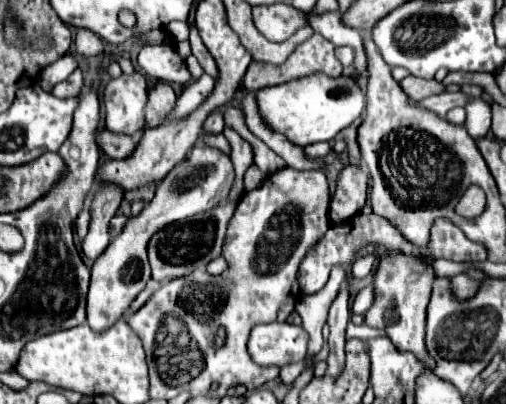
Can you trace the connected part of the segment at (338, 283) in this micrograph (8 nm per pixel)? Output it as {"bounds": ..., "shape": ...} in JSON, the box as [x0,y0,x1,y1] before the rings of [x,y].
{"bounds":[296,266,346,356],"shape":[[[334,266],[330,272],[330,280],[322,290],[316,294],[306,294],[300,296],[296,302],[296,312],[302,316],[302,326],[310,334],[310,346],[308,346],[308,356],[314,356],[320,352],[324,338],[322,338],[322,326],[326,324],[328,318],[328,308],[338,296],[338,290],[342,288],[342,282],[346,280],[346,270],[342,266]]]}

